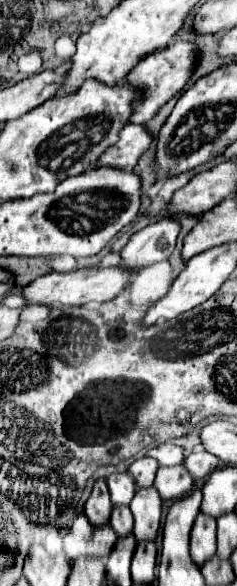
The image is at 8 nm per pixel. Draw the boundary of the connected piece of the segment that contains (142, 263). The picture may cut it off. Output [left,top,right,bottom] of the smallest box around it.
[121,216,181,270]

